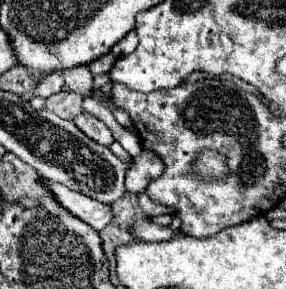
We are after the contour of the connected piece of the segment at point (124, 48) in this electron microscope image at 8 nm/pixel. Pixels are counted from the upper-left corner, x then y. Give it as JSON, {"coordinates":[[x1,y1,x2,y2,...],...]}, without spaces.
{"coordinates":[[132,30,128,36,124,36,124,38,112,48,112,52,120,58,120,56,128,56,128,54,132,54,132,52,136,50,136,46,138,46,138,36,136,36,136,32]]}

